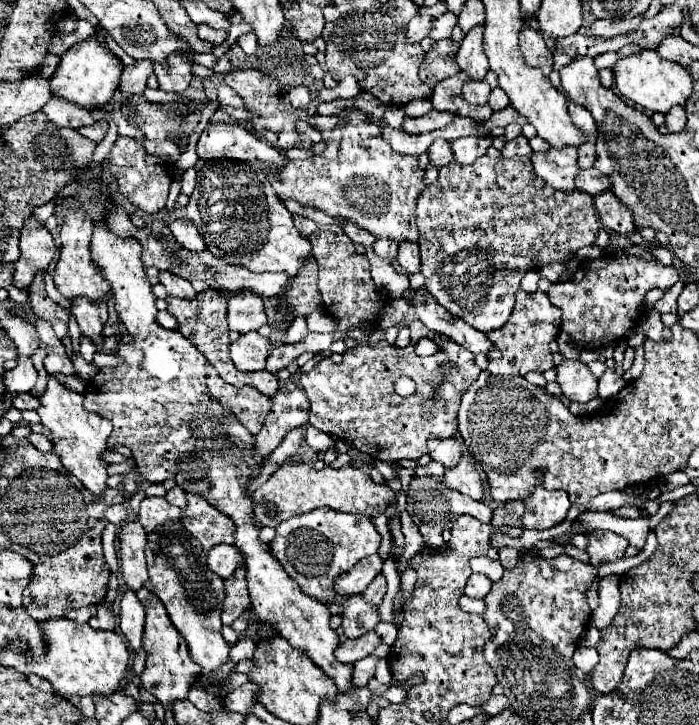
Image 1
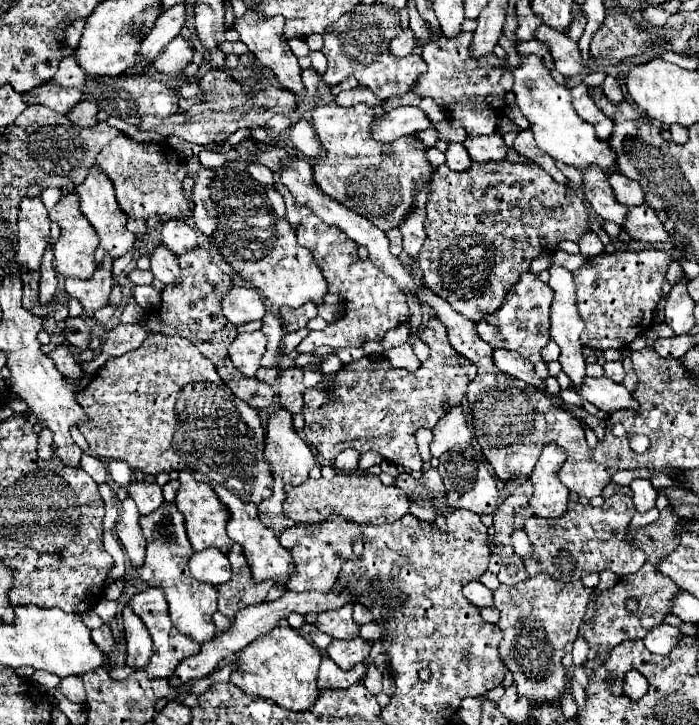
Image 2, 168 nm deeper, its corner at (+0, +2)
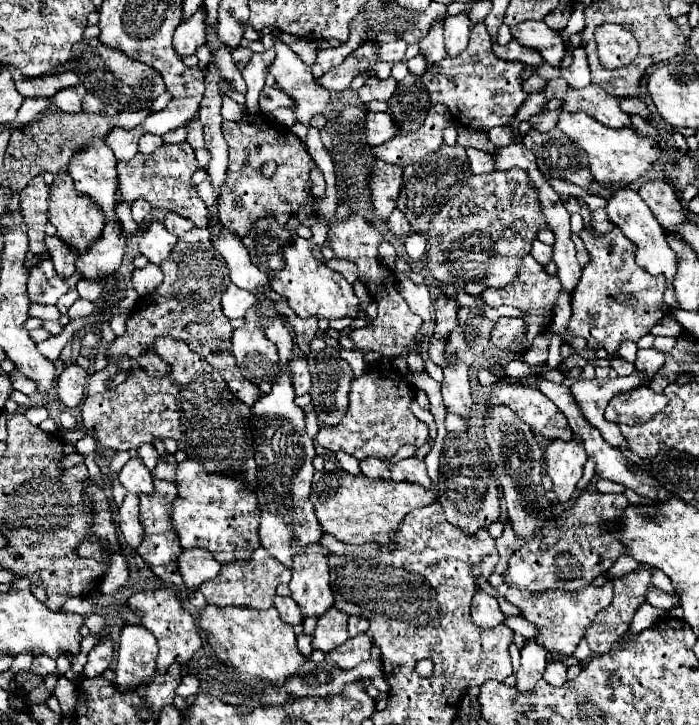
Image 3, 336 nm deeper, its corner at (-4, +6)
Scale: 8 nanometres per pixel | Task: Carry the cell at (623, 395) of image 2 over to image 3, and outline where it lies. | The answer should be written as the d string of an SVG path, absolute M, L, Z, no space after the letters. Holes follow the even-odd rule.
M636 387L614 395L606 407L606 419L626 425L642 425L652 415L666 407L668 399L664 393L654 393L650 387Z

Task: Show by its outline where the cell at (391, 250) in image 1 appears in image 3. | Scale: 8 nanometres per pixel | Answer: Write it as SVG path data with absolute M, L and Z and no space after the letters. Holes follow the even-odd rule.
M398 209L392 211L392 215L386 219L386 225L394 237L406 237L410 233L410 223Z

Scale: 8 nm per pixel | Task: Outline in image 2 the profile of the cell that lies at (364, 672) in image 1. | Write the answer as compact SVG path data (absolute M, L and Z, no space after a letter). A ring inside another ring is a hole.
M322 659L318 669L318 687L320 689L346 689L366 673L364 665L352 667L350 671L342 671L336 667L336 663L330 663L330 659Z

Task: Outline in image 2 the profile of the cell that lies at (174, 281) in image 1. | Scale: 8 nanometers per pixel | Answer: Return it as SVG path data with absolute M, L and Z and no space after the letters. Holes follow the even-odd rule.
M158 243L150 251L150 271L162 283L178 283L178 279L180 279L178 257L164 243Z

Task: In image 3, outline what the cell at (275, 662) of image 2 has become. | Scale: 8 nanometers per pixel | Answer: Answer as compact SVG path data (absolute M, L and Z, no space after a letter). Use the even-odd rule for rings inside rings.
M206 605L200 613L200 629L206 633L210 651L220 661L232 665L238 673L260 677L278 687L302 667L306 657L296 647L296 635L288 623L282 623L276 607L266 611L246 607L212 607Z

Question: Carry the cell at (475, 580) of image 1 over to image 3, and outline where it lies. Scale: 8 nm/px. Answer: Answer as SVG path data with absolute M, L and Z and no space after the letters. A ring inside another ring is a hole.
M482 589L474 595L470 613L472 613L472 621L480 627L496 627L504 619L504 613L500 611L498 601Z

